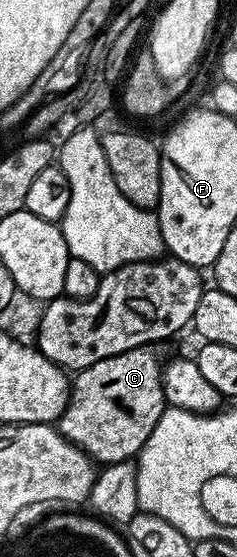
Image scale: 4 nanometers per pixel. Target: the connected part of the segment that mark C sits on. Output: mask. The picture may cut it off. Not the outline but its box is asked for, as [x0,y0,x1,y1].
[56,346,166,464]

